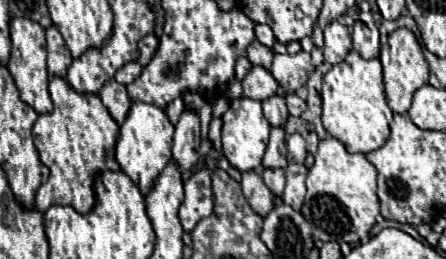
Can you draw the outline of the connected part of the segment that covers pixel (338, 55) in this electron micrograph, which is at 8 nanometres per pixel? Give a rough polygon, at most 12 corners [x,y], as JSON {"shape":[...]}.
{"shape":[[325,27],[325,61],[339,65],[351,51],[349,29]]}

